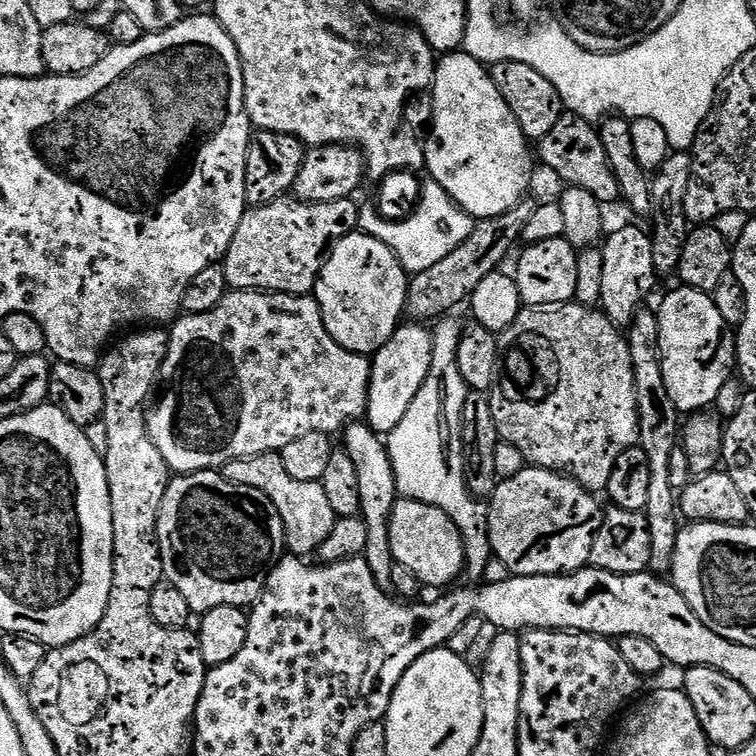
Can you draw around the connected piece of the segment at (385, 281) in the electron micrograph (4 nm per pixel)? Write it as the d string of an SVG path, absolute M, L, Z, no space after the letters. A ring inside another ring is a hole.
M357 230L336 241L327 253L314 289L314 298L320 307L322 322L326 330L330 330L330 338L334 338L338 346L356 352L359 356L371 357L382 346L386 346L396 329L401 327L409 279L409 273L404 271L390 246L369 236L367 232Z

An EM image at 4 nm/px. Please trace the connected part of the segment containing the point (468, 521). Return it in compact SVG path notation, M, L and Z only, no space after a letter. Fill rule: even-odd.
M452 318L441 319L435 325L428 377L417 387L414 402L410 402L410 410L406 410L406 418L398 422L395 430L386 437L386 443L397 493L403 499L417 500L442 510L456 523L464 541L467 571L472 571L476 579L473 581L480 582L485 579L484 567L493 559L488 537L488 506L469 492L464 477L464 439L460 433L460 419L470 389L464 383L456 361L462 324L448 319Z

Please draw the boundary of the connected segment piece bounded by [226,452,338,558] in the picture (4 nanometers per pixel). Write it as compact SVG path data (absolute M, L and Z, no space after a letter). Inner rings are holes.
M265 452L262 456L254 456L256 464L247 460L234 460L227 465L226 475L228 479L237 481L254 490L262 490L270 502L278 510L278 514L284 523L284 543L287 551L293 556L308 558L326 542L331 531L334 530L338 517L326 498L326 490L320 482L298 482L298 478L290 478L286 474L286 466L282 466L282 458L279 452Z

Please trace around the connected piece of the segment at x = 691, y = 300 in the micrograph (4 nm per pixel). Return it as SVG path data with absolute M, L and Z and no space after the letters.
M676 286L676 289L661 302L658 307L660 319L660 347L659 356L663 381L666 392L670 396L680 414L700 414L715 402L720 391L728 384L728 379L734 376L736 362L736 332L728 329L724 316L718 305L712 301L713 297L707 292L700 292L697 288Z

